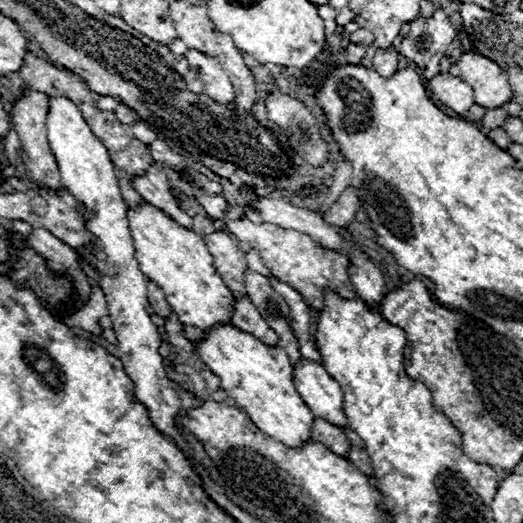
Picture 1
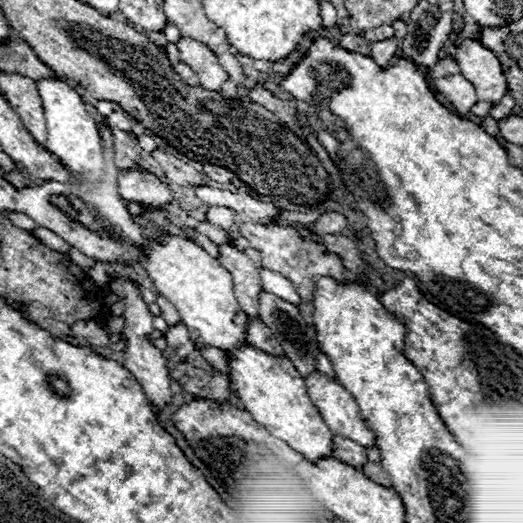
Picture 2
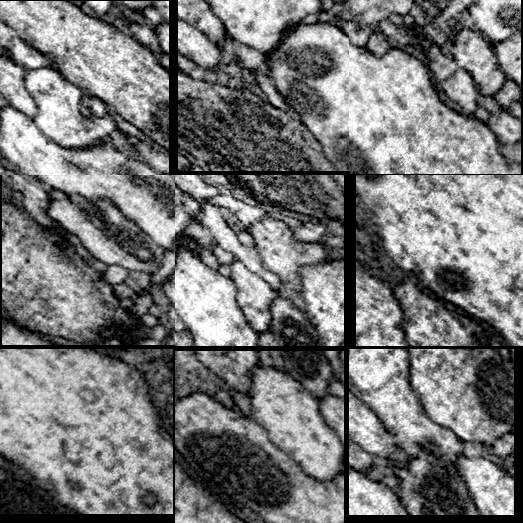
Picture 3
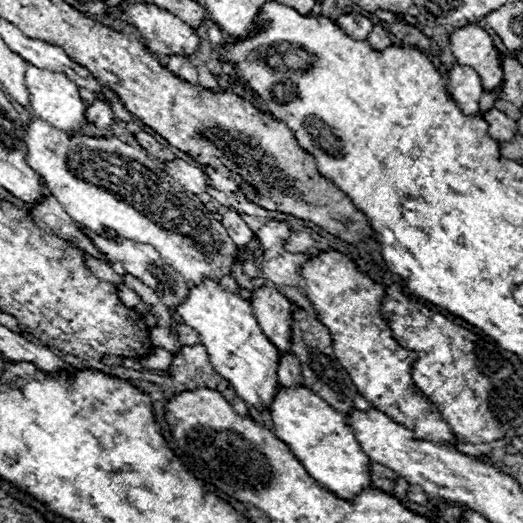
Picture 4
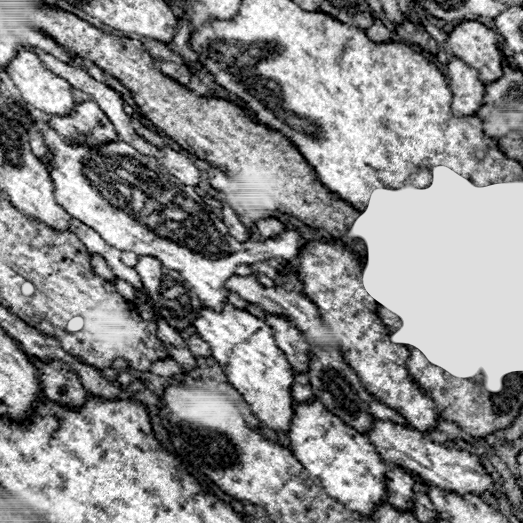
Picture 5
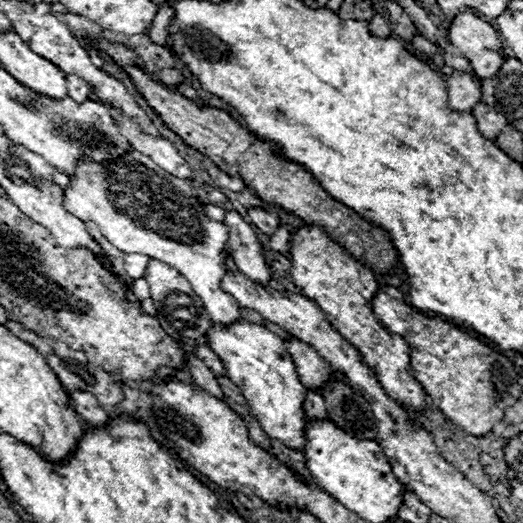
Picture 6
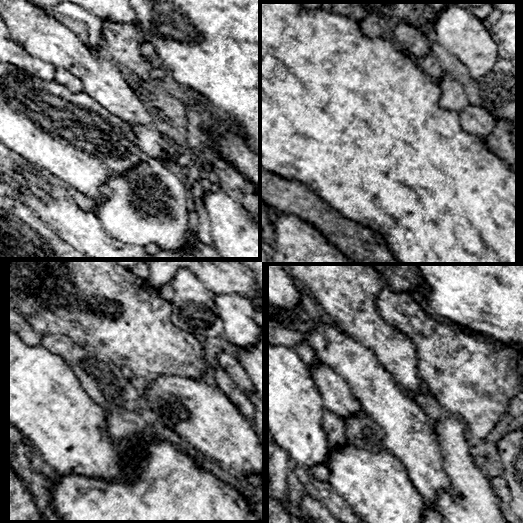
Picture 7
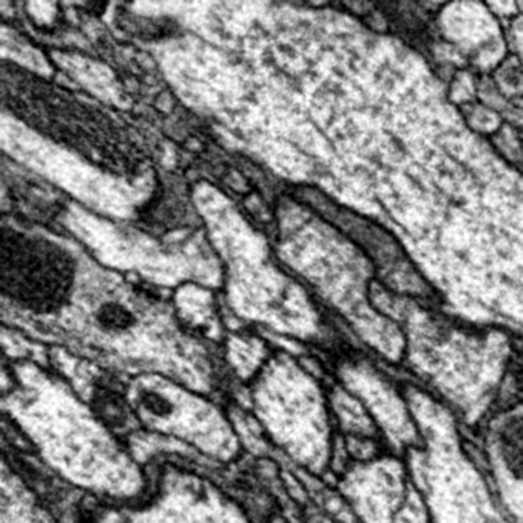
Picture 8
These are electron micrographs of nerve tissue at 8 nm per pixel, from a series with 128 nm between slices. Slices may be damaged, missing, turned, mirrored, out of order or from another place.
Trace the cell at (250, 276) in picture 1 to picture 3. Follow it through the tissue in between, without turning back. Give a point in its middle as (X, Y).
(293, 331)

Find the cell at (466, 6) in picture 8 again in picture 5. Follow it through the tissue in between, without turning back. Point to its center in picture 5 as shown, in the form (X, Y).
(475, 45)

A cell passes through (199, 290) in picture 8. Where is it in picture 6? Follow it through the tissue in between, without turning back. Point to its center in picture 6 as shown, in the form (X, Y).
(181, 313)

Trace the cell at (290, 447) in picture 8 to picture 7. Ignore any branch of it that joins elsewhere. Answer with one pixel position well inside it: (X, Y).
(282, 386)

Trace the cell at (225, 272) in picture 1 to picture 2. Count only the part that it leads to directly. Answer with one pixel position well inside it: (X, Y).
(248, 285)

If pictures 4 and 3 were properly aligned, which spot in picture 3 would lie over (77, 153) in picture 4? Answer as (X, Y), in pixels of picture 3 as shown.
(71, 153)

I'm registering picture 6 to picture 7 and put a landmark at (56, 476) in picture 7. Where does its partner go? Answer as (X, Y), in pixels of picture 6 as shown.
(46, 480)

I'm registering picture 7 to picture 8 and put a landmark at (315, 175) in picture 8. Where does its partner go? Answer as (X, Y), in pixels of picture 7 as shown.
(307, 178)

